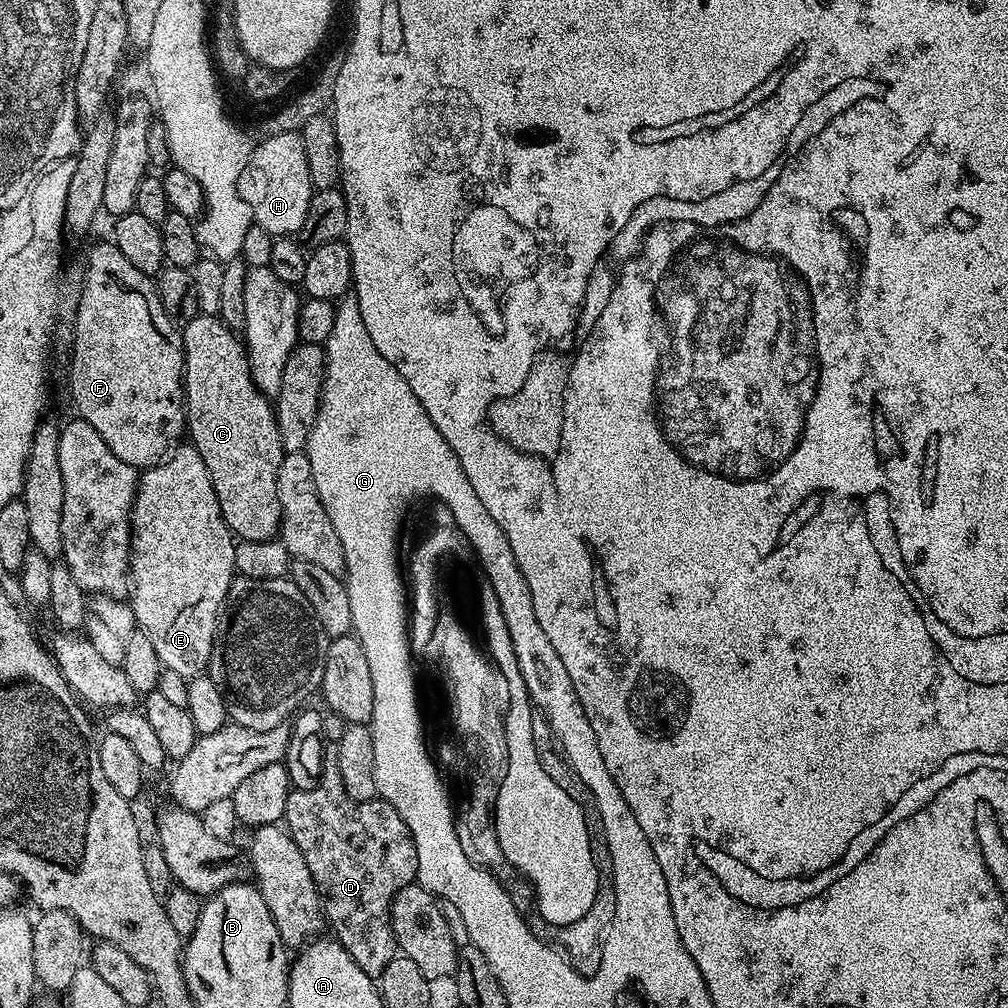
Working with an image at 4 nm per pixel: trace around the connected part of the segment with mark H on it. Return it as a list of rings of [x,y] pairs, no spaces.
[[[298,132],[276,134],[259,141],[239,176],[239,196],[250,206],[253,223],[262,226],[274,238],[286,238],[303,229],[313,191],[304,140]]]

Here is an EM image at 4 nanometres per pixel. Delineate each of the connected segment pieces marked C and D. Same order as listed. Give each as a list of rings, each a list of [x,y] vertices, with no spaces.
[[[199,315],[183,325],[184,338],[184,410],[186,436],[202,454],[218,498],[220,513],[240,540],[271,540],[280,530],[280,503],[276,479],[285,450],[280,441],[274,404],[252,380],[245,341],[215,316]]]
[[[325,743],[322,778],[318,782],[318,786],[314,786],[314,790],[289,791],[288,797],[286,798],[286,810],[284,811],[283,823],[286,825],[287,831],[292,833],[298,850],[302,850],[302,858],[306,858],[306,866],[310,866],[310,874],[316,883],[317,892],[320,893],[322,911],[330,928],[336,931],[333,932],[335,939],[339,940],[341,946],[352,955],[352,960],[358,962],[358,966],[362,966],[364,973],[373,978],[380,977],[386,970],[386,966],[398,954],[396,935],[392,929],[392,900],[398,894],[398,890],[402,890],[407,884],[411,884],[416,880],[416,871],[418,870],[418,850],[414,846],[414,838],[410,834],[406,822],[402,822],[398,810],[394,810],[394,806],[387,804],[385,800],[379,798],[367,800],[366,802],[351,800],[342,786],[342,774],[338,770],[338,746],[336,744]]]

